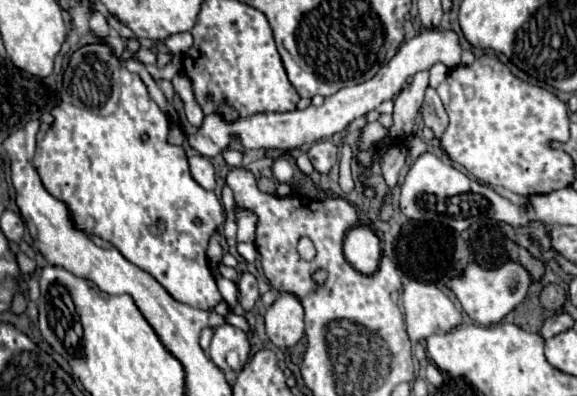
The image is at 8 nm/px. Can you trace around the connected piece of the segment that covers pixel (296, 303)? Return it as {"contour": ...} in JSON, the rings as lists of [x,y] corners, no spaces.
{"contour":[[[280,291],[274,305],[268,307],[266,335],[280,349],[294,347],[304,335],[304,307],[294,293]]]}

